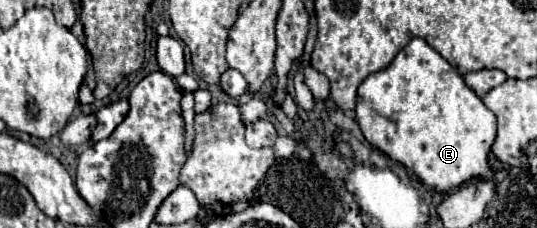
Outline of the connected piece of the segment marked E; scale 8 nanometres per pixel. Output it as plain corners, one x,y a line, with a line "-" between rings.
414,37
386,67
372,75
368,75
360,87
356,97
356,121
374,147
384,151
390,159
400,161
404,167
412,169
424,185
436,191
450,191
472,177
496,179
496,173
488,167
490,145
496,137
496,117
482,103
482,99
464,83
462,75
424,39

